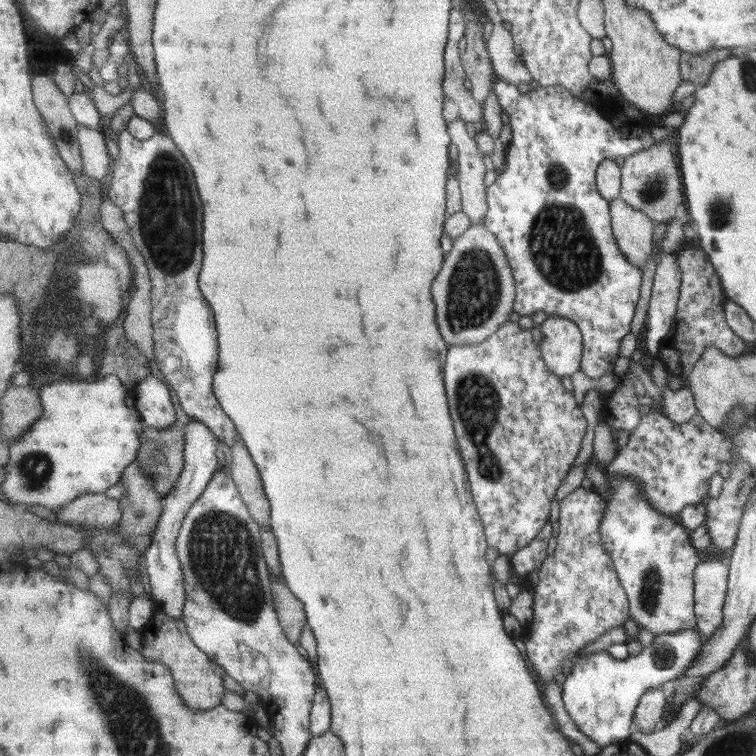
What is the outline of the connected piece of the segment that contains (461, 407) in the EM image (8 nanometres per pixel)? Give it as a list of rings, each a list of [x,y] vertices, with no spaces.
[[[507,321],[499,328],[499,332],[491,336],[484,343],[467,346],[453,346],[448,352],[447,368],[445,368],[445,380],[447,380],[447,394],[451,400],[451,416],[455,420],[455,430],[459,436],[459,446],[463,448],[463,460],[467,464],[467,474],[471,480],[471,490],[478,505],[478,511],[482,517],[482,523],[487,533],[487,543],[491,548],[496,549],[499,554],[511,556],[515,551],[526,547],[528,543],[538,534],[542,526],[547,522],[549,508],[551,508],[551,498],[565,478],[567,470],[571,468],[577,452],[579,452],[579,442],[585,434],[585,419],[581,408],[578,408],[573,400],[573,396],[559,384],[559,379],[555,373],[546,368],[545,363],[539,358],[539,348],[531,340],[531,332],[521,329],[516,322]]]

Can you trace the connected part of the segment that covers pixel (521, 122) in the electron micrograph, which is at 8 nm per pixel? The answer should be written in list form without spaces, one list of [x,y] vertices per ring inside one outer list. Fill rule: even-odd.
[[[497,79],[494,85],[494,92],[502,110],[508,114],[508,118],[510,119],[511,140],[506,146],[503,172],[496,177],[492,185],[487,187],[490,209],[485,218],[485,225],[491,232],[496,234],[498,241],[502,244],[503,250],[506,252],[507,258],[511,260],[511,268],[515,268],[515,288],[517,288],[514,303],[515,314],[519,316],[531,316],[536,312],[544,312],[547,317],[557,316],[574,321],[582,337],[580,369],[592,379],[602,374],[613,374],[612,368],[614,367],[613,363],[618,357],[617,349],[619,348],[619,341],[625,335],[630,334],[630,322],[639,299],[638,291],[641,285],[642,268],[637,269],[637,267],[633,267],[625,258],[625,255],[619,252],[610,227],[608,201],[601,198],[601,195],[596,191],[594,174],[597,165],[602,160],[614,161],[617,156],[625,159],[627,156],[651,146],[654,140],[644,126],[632,127],[632,130],[628,133],[627,130],[619,132],[618,128],[615,128],[612,123],[599,114],[597,107],[583,103],[580,99],[575,98],[566,88],[560,87],[559,85],[537,87],[529,93],[519,93],[514,84],[503,79]]]

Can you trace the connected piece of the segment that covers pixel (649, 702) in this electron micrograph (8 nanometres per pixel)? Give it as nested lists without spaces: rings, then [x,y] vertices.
[[[659,686],[648,688],[641,694],[633,713],[637,732],[647,734],[653,732],[657,724],[661,724],[660,718],[662,718],[665,703],[663,691]]]

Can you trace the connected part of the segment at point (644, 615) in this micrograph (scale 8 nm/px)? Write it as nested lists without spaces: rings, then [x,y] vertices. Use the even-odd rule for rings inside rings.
[[[607,476],[606,482],[610,498],[605,500],[606,509],[598,533],[601,546],[610,556],[617,580],[626,594],[628,618],[653,636],[695,628],[692,574],[698,557],[696,550],[691,547],[688,532],[678,523],[677,518],[652,510],[640,496],[638,486],[630,476]]]

